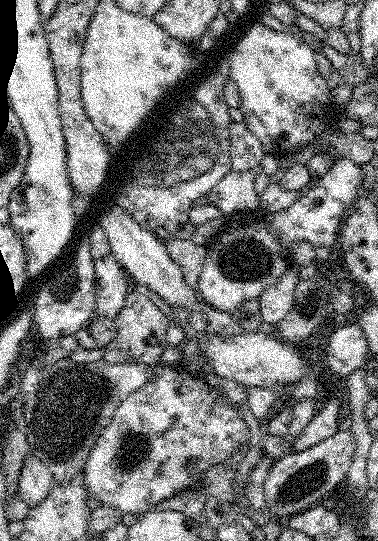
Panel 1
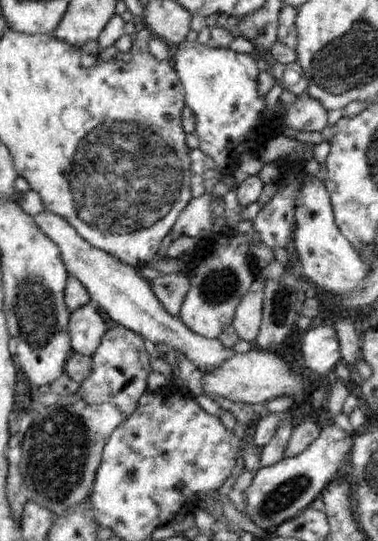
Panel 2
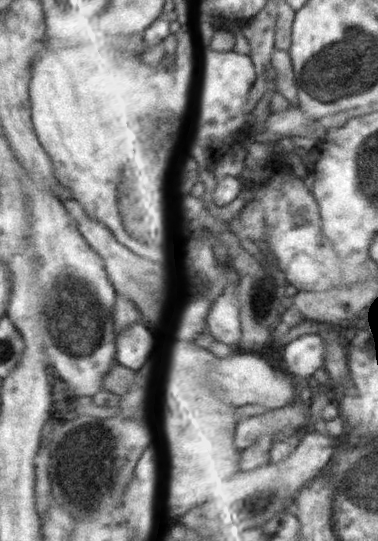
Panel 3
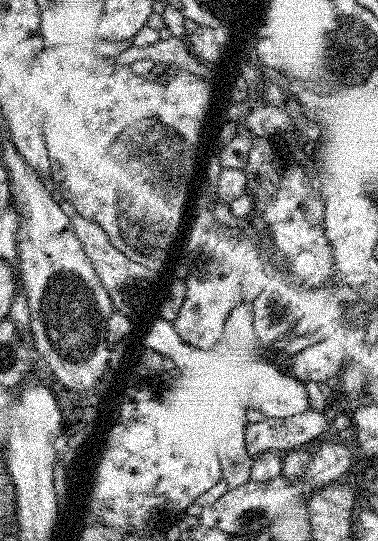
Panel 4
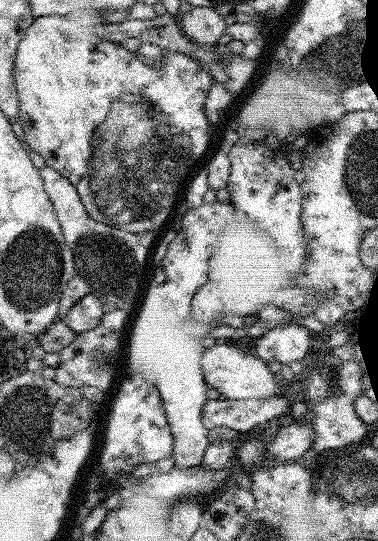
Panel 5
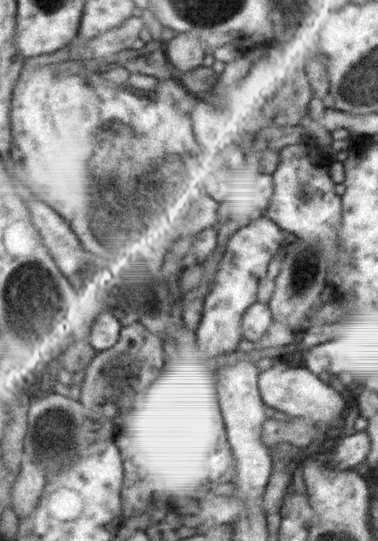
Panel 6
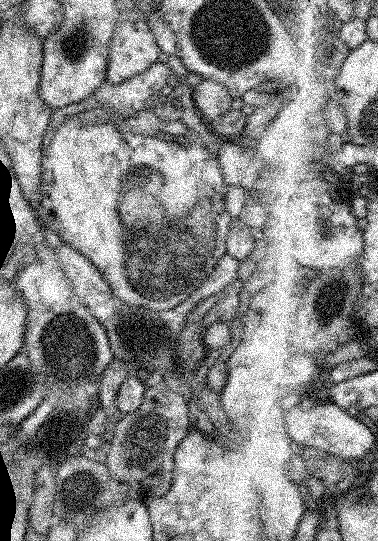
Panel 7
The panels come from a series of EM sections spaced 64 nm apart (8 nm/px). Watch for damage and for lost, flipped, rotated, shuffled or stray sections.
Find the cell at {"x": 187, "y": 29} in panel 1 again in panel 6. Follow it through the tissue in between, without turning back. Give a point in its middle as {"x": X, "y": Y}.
{"x": 110, "y": 4}

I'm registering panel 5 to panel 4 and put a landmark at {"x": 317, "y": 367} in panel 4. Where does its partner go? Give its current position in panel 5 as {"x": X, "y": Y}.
{"x": 283, "y": 351}

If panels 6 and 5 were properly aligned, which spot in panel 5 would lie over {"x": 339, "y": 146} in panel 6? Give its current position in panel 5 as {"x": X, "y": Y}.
{"x": 298, "y": 132}

